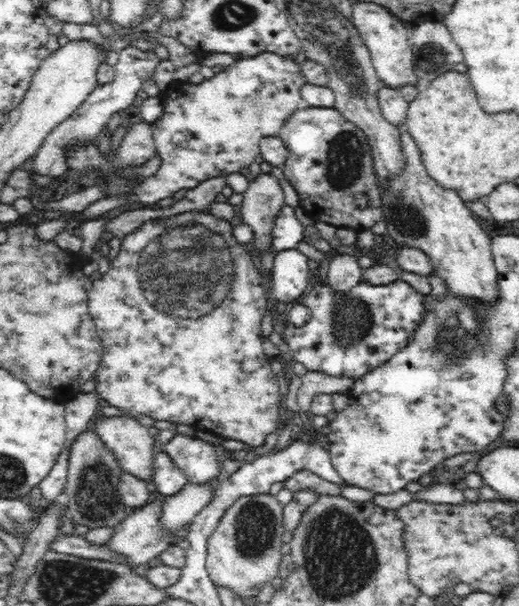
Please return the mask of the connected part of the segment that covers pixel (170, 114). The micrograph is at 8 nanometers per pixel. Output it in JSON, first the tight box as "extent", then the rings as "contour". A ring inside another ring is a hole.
{"extent":[136,52,307,206],"contour":[[[263,52],[240,60],[225,67],[201,85],[181,85],[173,80],[167,93],[163,95],[160,119],[153,125],[153,140],[156,154],[161,158],[157,174],[143,181],[142,190],[136,194],[140,206],[155,204],[171,198],[181,189],[197,188],[203,181],[212,178],[227,178],[243,167],[255,168],[260,160],[259,143],[267,137],[277,137],[286,126],[287,119],[304,106],[301,87],[307,84],[305,75],[295,59],[271,52]]]}

